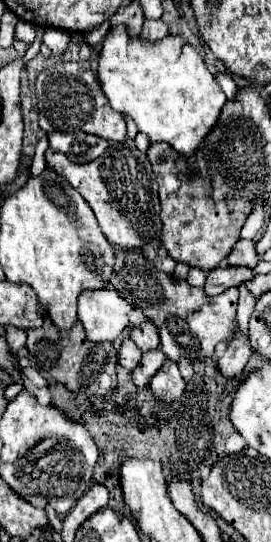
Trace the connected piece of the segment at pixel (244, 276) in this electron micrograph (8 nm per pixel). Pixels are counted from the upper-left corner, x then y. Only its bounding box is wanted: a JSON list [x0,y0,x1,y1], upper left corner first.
[205,264,255,296]

